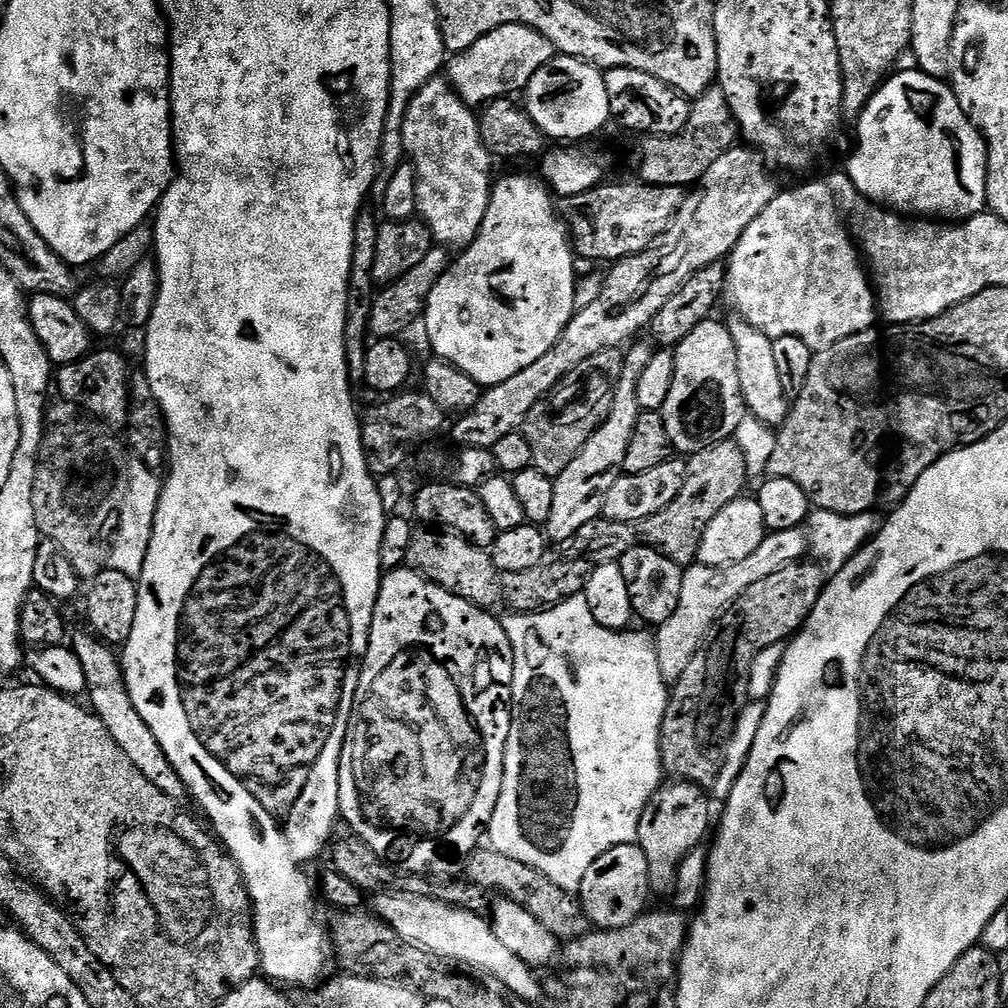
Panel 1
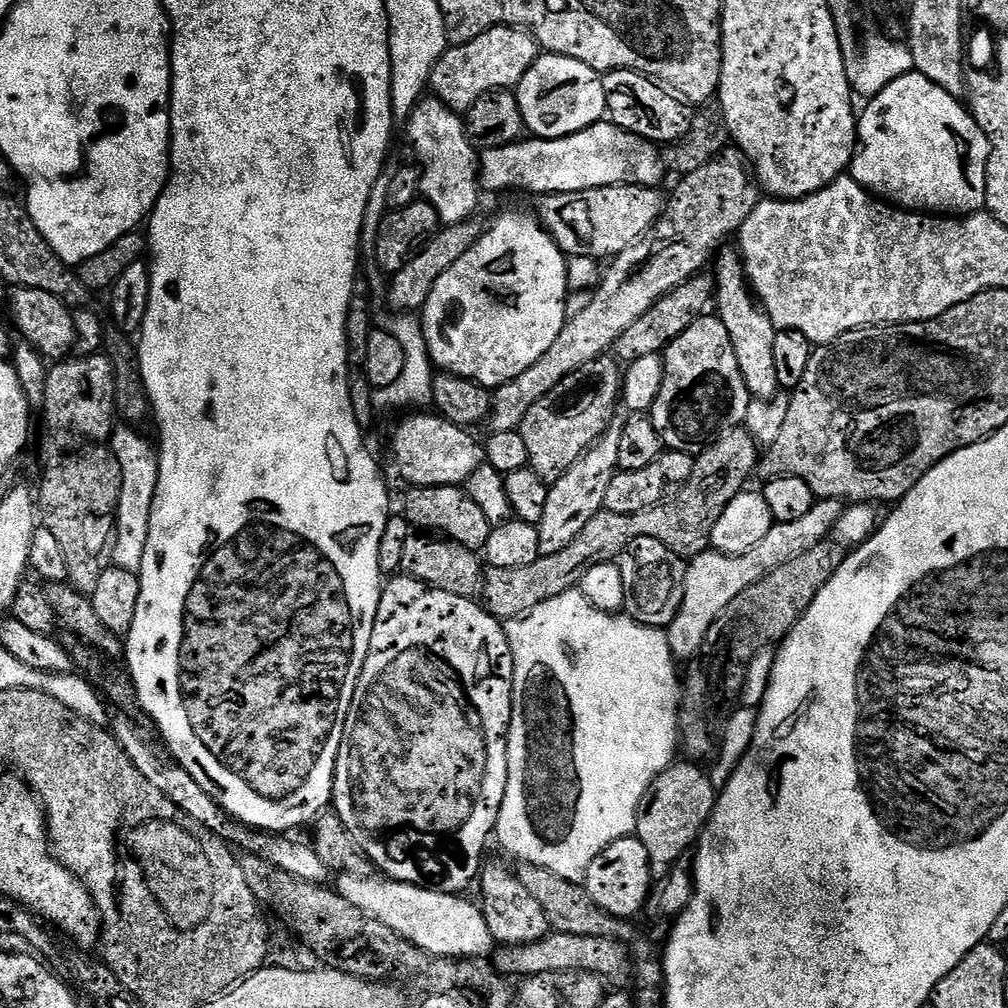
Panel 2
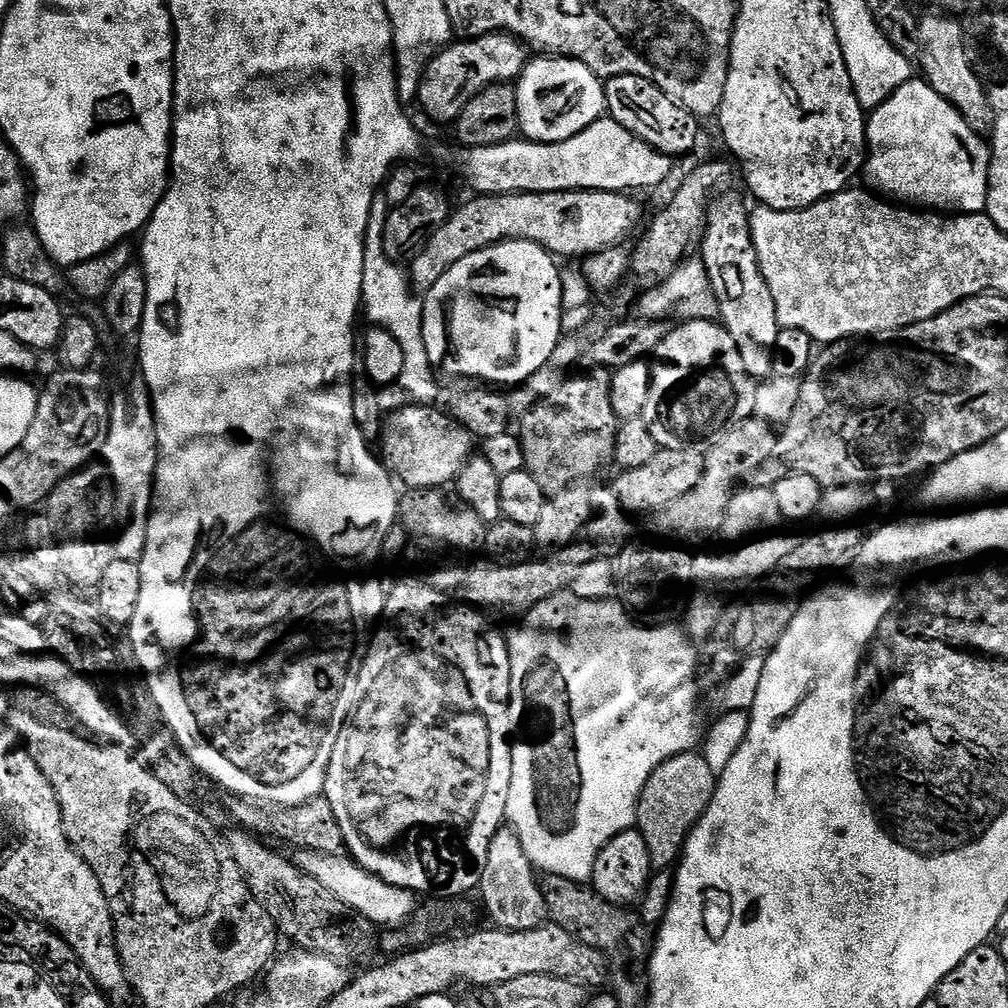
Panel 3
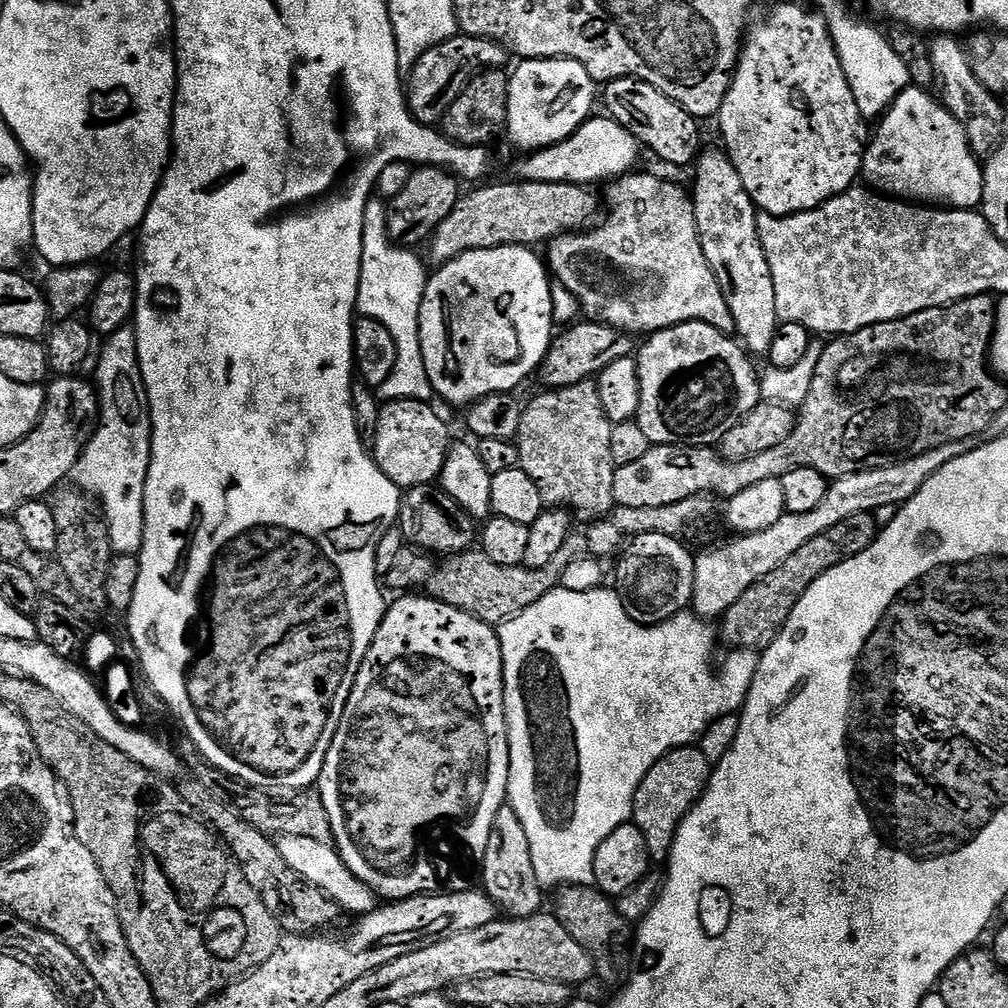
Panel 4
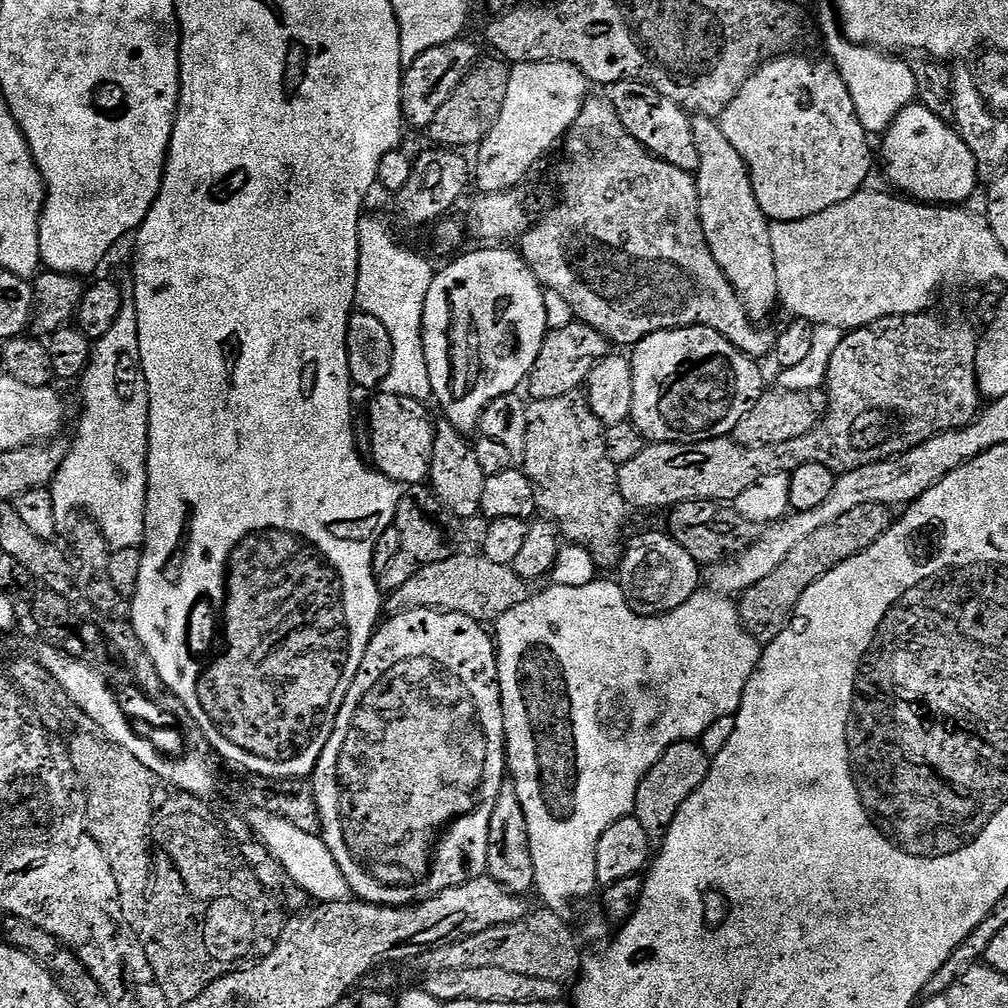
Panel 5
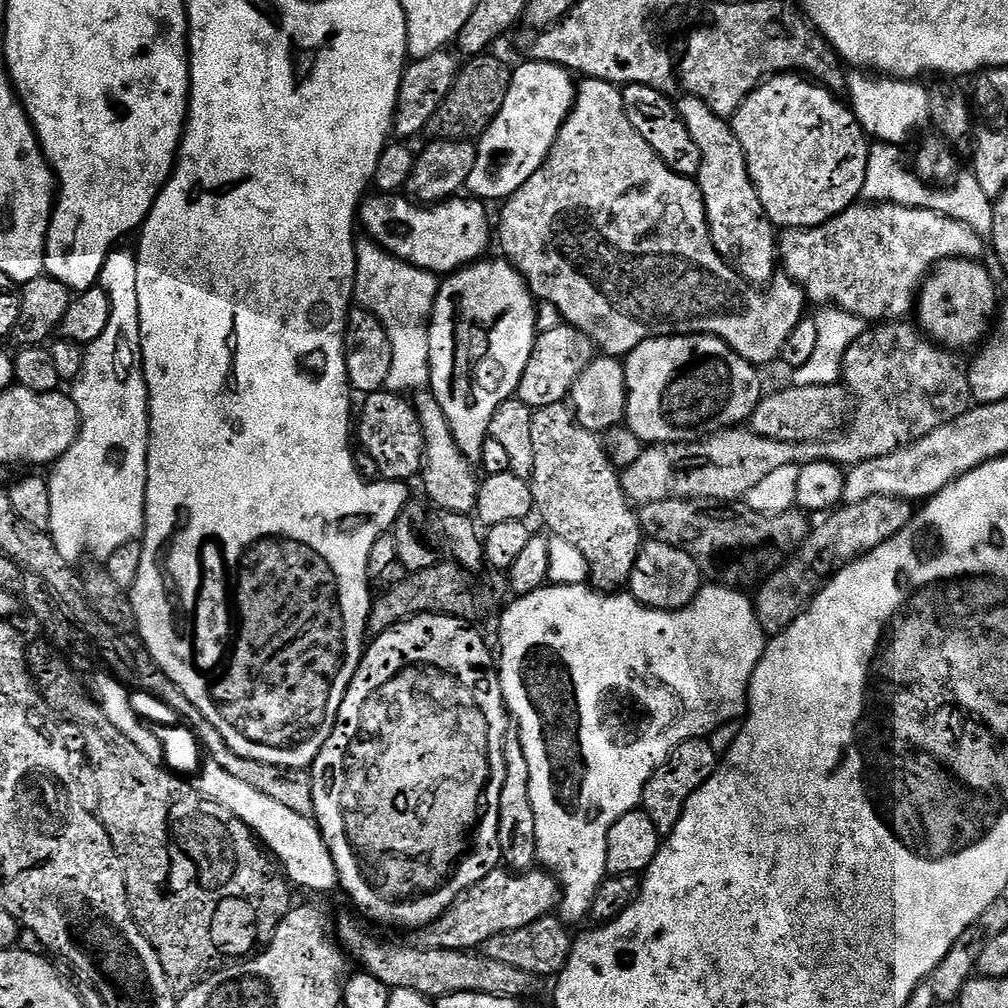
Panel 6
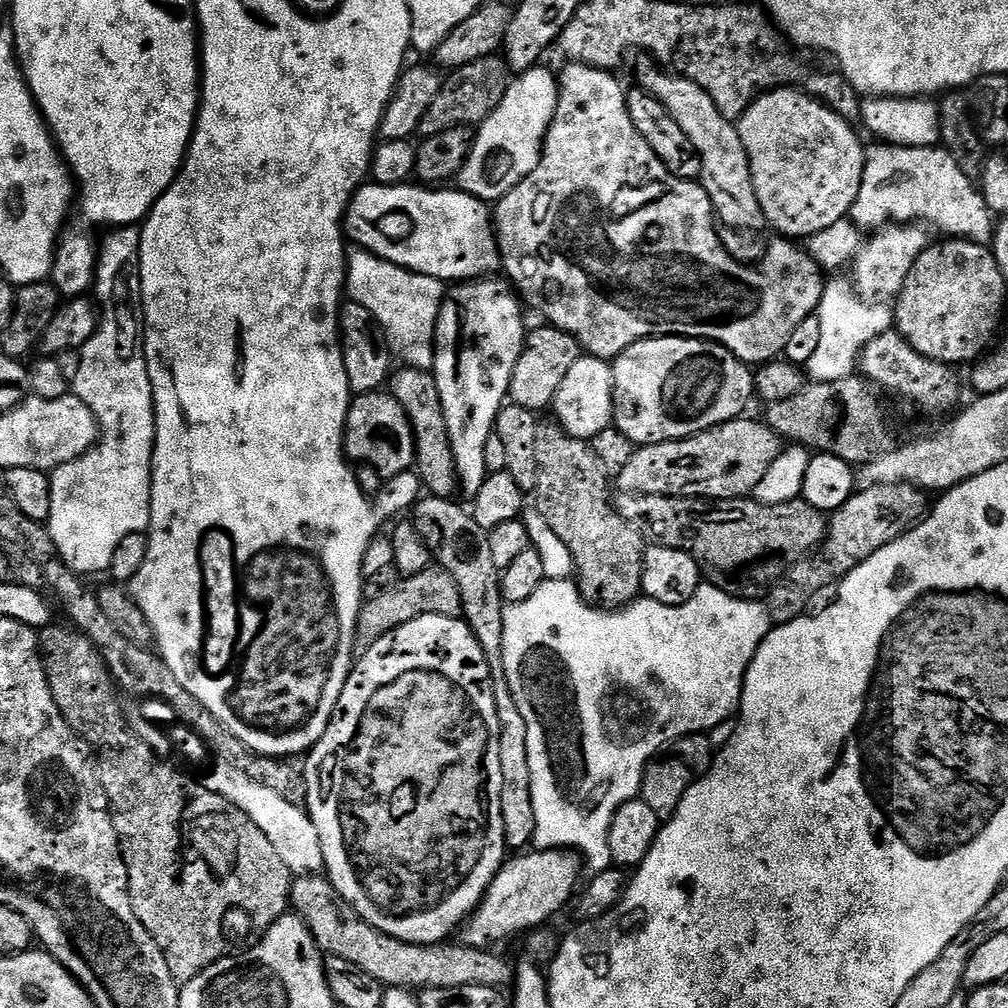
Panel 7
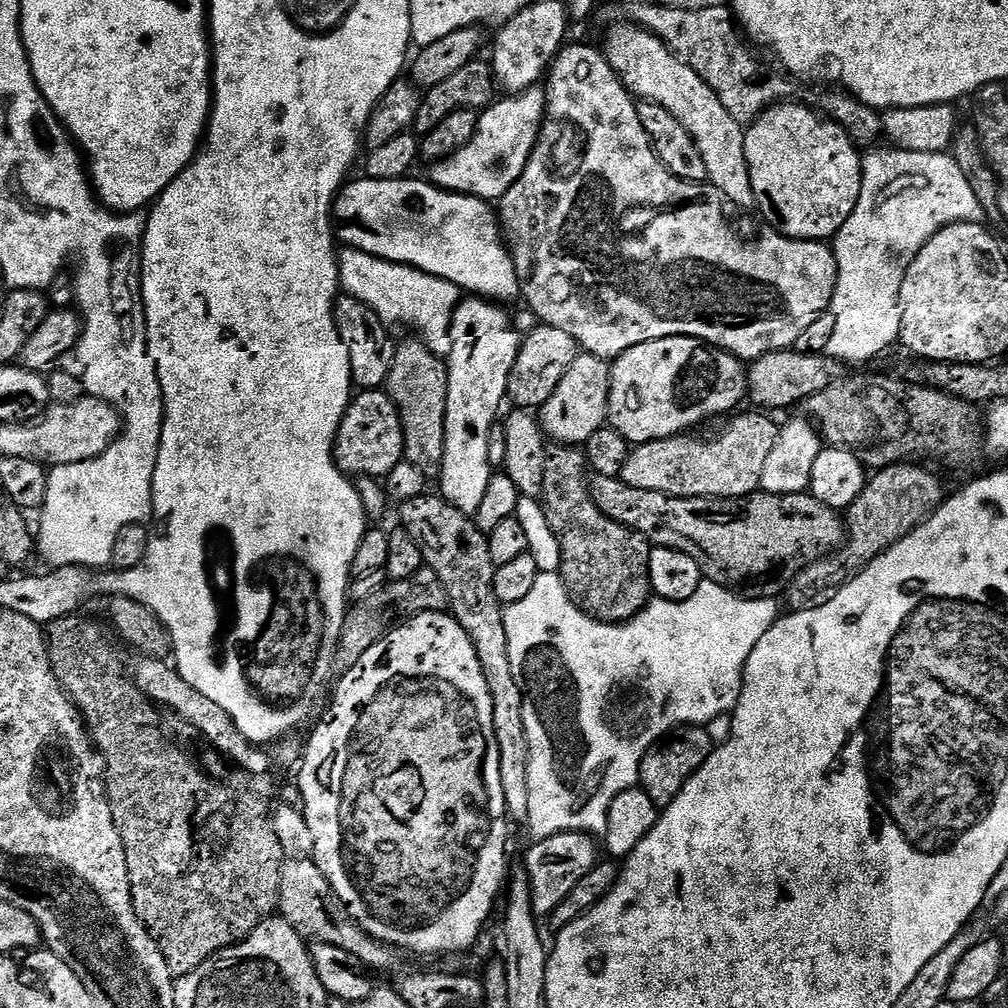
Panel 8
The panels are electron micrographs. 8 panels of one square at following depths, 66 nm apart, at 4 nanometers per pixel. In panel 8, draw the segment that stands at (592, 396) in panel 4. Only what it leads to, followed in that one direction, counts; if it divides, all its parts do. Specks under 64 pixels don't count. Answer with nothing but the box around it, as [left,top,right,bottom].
[542,446,654,624]

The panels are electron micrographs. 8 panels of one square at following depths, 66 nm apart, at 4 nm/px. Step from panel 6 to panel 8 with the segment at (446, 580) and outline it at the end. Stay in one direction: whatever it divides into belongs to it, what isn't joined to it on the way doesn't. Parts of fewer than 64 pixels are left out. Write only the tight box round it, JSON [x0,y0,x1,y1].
[336,567,450,670]

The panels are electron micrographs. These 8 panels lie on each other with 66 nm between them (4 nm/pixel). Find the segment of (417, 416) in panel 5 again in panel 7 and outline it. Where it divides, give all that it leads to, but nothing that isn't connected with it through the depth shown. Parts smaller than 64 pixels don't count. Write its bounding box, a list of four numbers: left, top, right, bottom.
[344,390,416,478]

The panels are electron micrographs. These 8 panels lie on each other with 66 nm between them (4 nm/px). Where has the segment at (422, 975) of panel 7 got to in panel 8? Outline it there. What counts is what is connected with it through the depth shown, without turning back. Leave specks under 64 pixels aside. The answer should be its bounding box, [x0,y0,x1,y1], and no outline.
[279,858,397,974]

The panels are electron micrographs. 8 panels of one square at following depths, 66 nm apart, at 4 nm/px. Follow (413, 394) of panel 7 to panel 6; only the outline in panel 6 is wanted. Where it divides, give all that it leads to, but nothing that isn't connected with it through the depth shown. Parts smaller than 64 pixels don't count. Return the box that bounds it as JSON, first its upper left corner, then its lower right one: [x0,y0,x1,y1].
[411,390,481,516]

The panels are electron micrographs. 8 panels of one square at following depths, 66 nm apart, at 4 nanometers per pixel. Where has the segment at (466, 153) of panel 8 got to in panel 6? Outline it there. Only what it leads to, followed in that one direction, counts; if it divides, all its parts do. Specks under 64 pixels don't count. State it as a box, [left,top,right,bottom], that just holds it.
[466,60,578,202]

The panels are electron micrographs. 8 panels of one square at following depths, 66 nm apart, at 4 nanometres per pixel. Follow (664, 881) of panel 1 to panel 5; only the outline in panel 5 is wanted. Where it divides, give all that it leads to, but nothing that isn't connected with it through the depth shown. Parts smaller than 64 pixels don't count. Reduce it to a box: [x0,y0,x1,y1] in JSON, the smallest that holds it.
[634,742,712,841]

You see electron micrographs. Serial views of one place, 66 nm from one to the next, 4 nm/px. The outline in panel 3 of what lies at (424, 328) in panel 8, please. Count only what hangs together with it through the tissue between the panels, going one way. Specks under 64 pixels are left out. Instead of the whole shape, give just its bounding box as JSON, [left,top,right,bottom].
[362,194,440,414]

